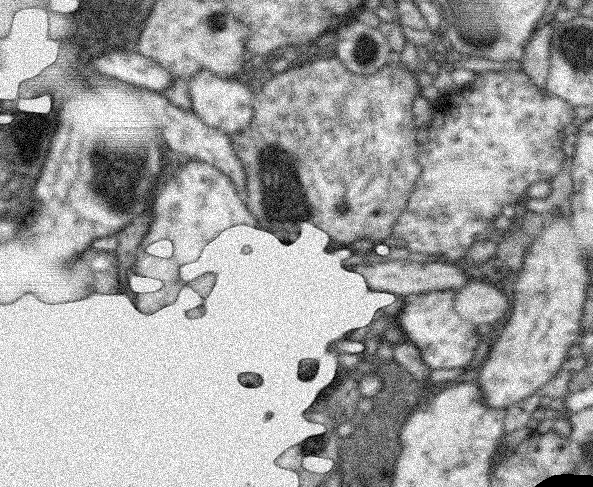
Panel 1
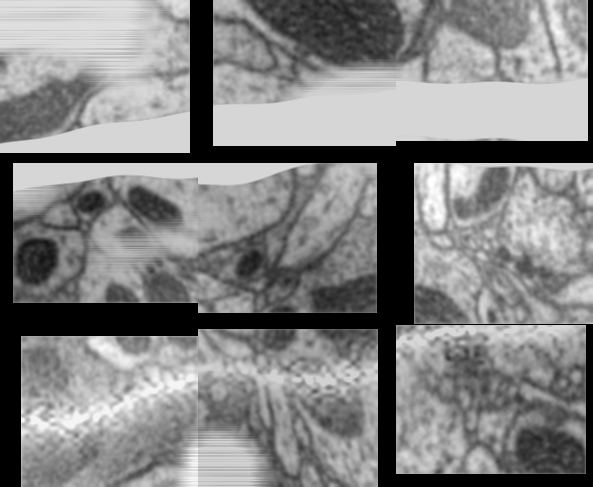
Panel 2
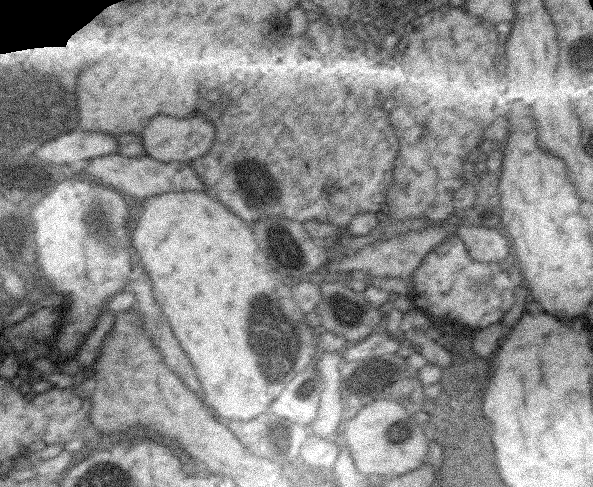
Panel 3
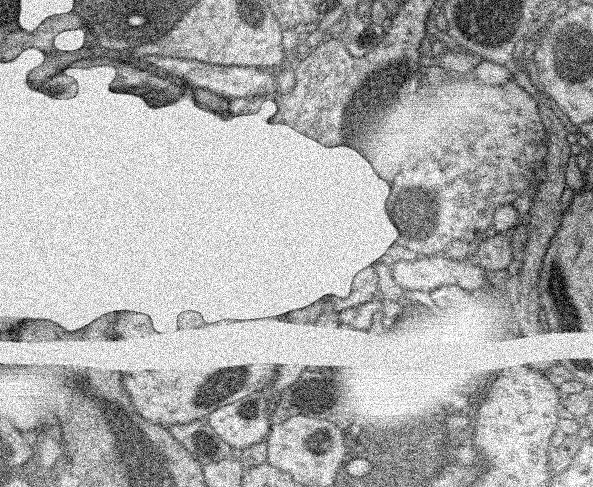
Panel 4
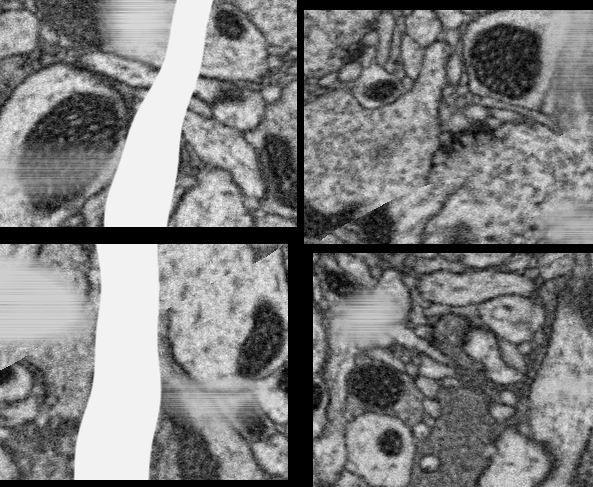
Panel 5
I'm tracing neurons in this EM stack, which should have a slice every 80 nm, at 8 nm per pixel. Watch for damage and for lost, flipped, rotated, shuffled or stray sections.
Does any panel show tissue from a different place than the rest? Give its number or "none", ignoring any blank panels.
none

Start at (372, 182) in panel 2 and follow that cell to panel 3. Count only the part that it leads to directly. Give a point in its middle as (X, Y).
(164, 138)

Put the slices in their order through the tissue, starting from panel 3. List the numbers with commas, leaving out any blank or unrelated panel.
3, 1, 5, 4, 2

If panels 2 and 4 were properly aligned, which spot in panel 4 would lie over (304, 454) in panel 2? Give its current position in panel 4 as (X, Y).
(475, 256)

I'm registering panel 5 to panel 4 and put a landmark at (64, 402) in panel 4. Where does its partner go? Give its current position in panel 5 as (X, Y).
(46, 366)

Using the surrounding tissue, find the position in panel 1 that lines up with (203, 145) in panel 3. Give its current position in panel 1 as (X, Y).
(237, 114)

